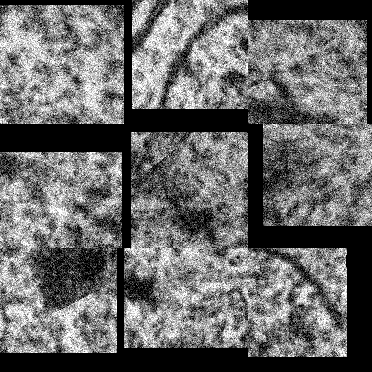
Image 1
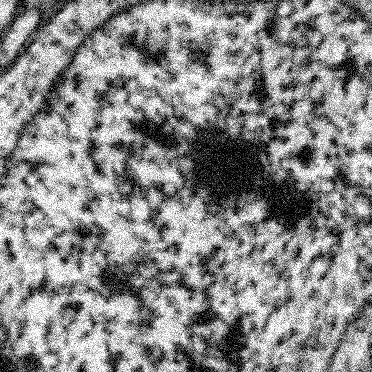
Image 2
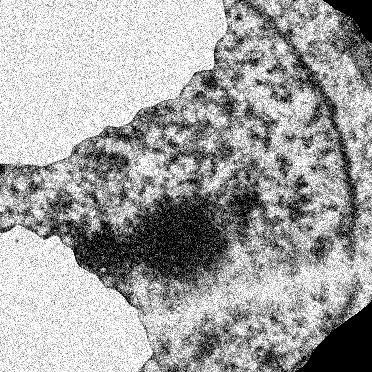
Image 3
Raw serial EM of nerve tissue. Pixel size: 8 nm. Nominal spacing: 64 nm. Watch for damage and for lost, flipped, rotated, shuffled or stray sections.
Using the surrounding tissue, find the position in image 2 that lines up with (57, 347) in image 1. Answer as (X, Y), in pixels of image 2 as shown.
(171, 267)

